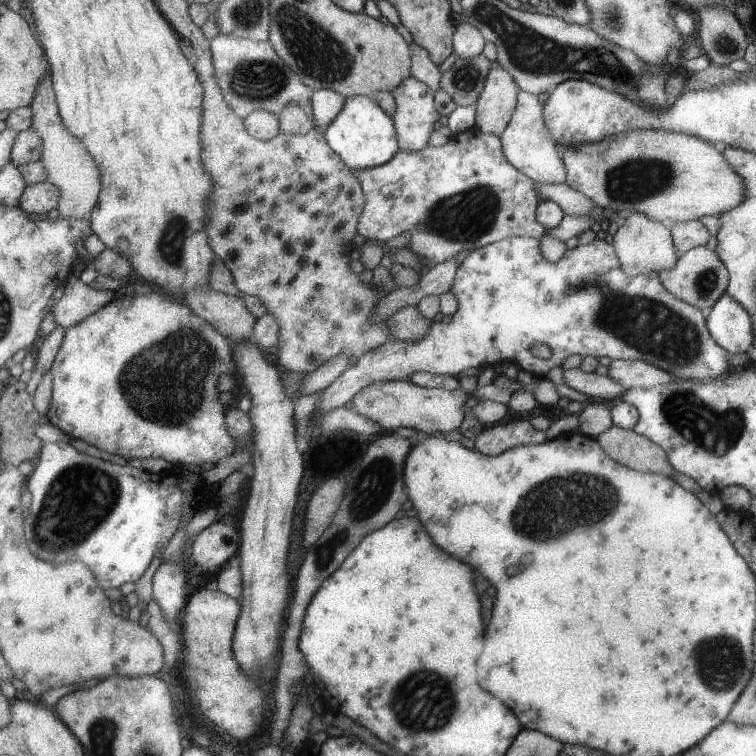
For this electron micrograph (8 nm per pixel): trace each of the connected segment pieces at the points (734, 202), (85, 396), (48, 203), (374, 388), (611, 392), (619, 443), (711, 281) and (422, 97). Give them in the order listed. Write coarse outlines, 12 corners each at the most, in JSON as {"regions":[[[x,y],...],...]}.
{"regions":[[[628,130],[555,142],[572,190],[668,224],[719,216],[744,180],[709,141]],[[156,288],[67,329],[47,419],[127,461],[230,458],[228,338]],[[50,181],[28,185],[21,206],[33,214],[59,208],[63,190]],[[373,382],[350,406],[383,431],[460,428],[470,393]],[[566,369],[566,386],[606,403],[626,388],[610,376]],[[613,424],[596,440],[621,465],[674,476],[664,449]],[[706,245],[679,255],[662,270],[676,298],[711,309],[730,278],[719,254]],[[406,78],[391,92],[399,148],[429,145],[440,114],[434,90]]]}

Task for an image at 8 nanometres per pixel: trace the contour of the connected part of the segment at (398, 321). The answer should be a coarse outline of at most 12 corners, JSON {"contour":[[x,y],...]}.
{"contour":[[417,305],[386,319],[392,337],[418,342],[433,322],[422,318]]}

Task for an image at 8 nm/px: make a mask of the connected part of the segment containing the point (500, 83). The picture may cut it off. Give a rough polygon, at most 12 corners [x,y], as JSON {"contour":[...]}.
{"contour":[[492,61],[475,103],[474,129],[502,134],[514,116],[519,89]]}

